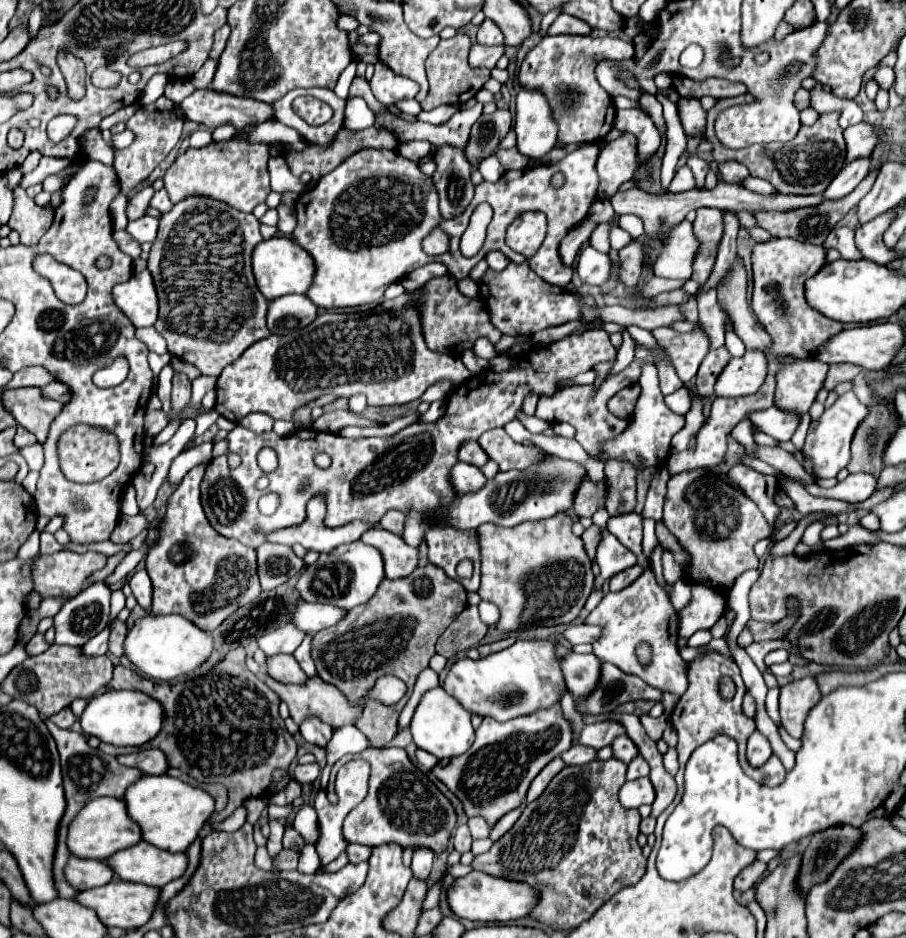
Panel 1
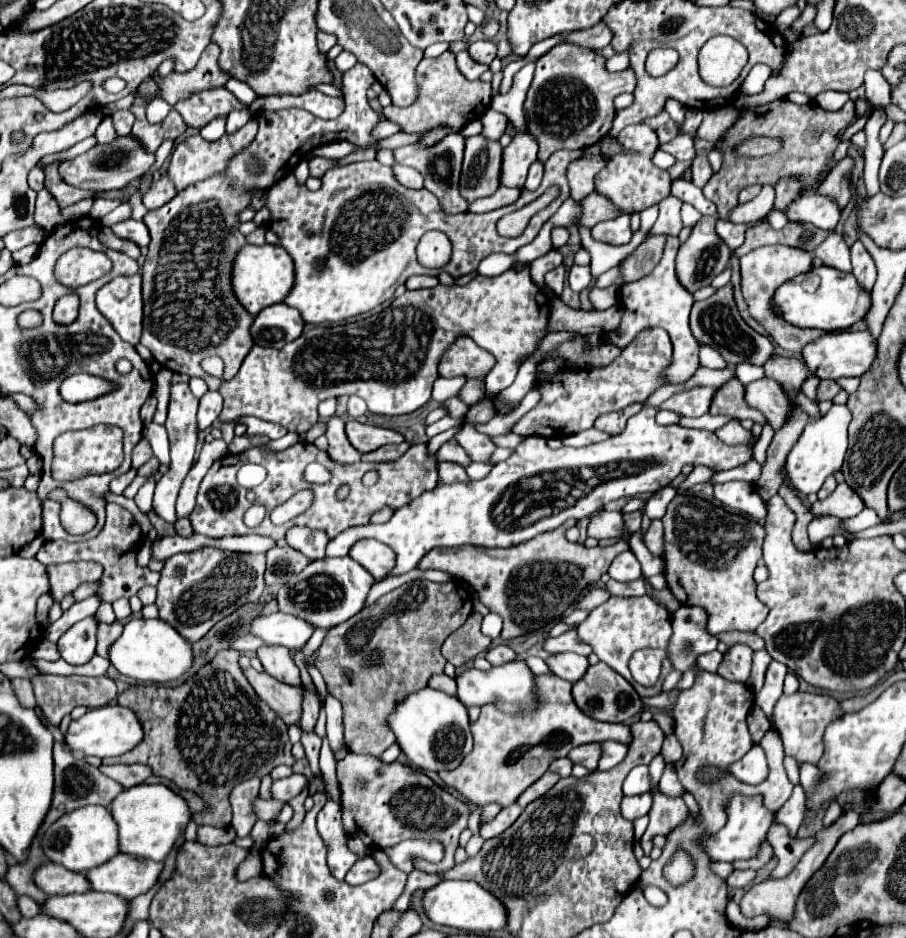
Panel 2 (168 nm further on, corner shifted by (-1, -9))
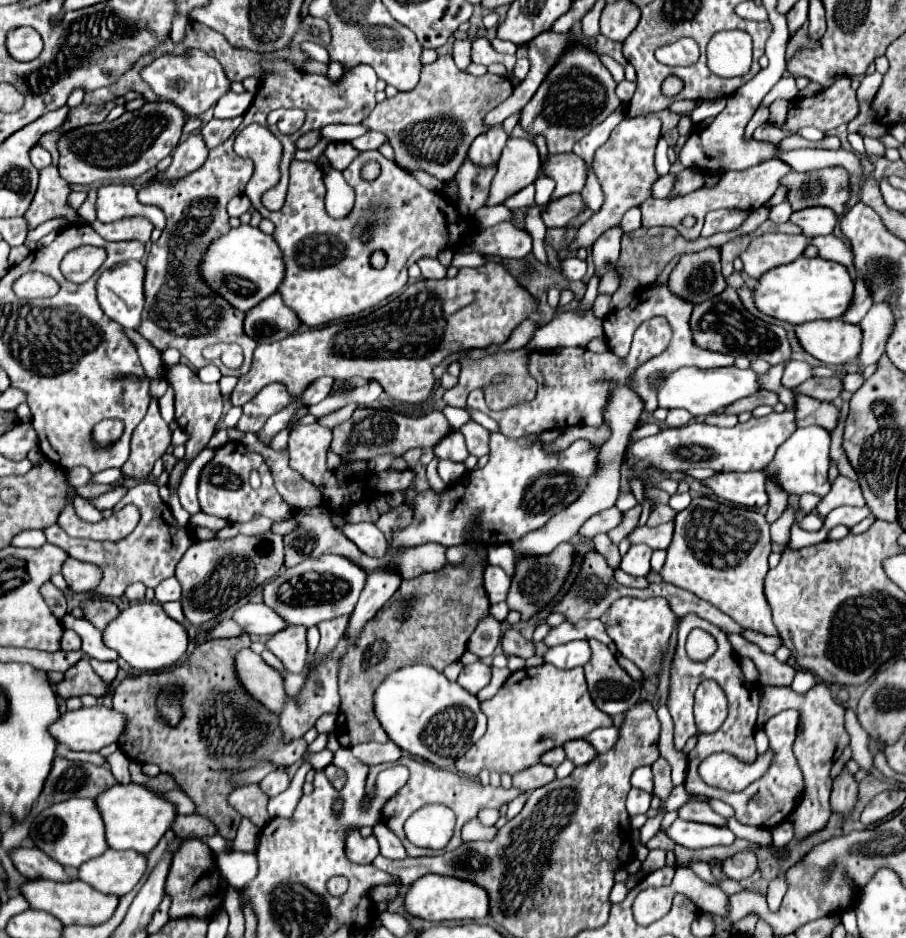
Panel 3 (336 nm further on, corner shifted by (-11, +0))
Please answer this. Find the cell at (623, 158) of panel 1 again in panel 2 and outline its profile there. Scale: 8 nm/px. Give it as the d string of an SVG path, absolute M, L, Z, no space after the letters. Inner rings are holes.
M588 154L568 166L568 182L572 190L572 198L580 201L588 194L596 192L596 176L602 168L606 168L608 158L604 154Z

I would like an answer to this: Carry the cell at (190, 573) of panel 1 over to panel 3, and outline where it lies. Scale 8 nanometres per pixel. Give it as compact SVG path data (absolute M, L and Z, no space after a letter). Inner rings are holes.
M236 535L232 539L212 539L194 543L176 567L176 579L182 585L182 607L186 621L202 625L220 615L230 605L238 603L266 579L280 573L284 565L282 535Z

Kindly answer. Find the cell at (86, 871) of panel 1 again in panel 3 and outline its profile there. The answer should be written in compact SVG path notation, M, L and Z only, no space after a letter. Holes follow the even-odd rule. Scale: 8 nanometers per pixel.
M36 847L12 849L10 859L24 877L48 877L48 879L56 879L56 881L68 881L66 871L60 869L60 865L56 865L56 861L48 859L46 853L40 853L40 849L36 849Z

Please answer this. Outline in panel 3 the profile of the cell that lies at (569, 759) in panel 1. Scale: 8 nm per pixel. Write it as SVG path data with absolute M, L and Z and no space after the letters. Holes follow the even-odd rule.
M556 747L556 749L546 751L546 753L540 757L540 763L544 763L544 765L552 765L552 767L558 767L564 759L566 759L566 757L564 757L564 749L562 749L562 747Z

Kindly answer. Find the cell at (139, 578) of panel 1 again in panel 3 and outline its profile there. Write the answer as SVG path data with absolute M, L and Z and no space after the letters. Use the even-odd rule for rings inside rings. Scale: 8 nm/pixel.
M176 577L164 579L164 581L156 587L156 599L158 599L160 603L180 601L180 599L182 599L182 587L180 587L178 579L176 579Z

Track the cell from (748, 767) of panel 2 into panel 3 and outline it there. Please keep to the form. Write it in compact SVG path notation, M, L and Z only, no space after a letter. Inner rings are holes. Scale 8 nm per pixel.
M768 749L764 755L758 755L752 765L748 765L728 753L714 753L700 763L700 775L712 787L724 791L742 791L766 773L772 757L774 753Z

